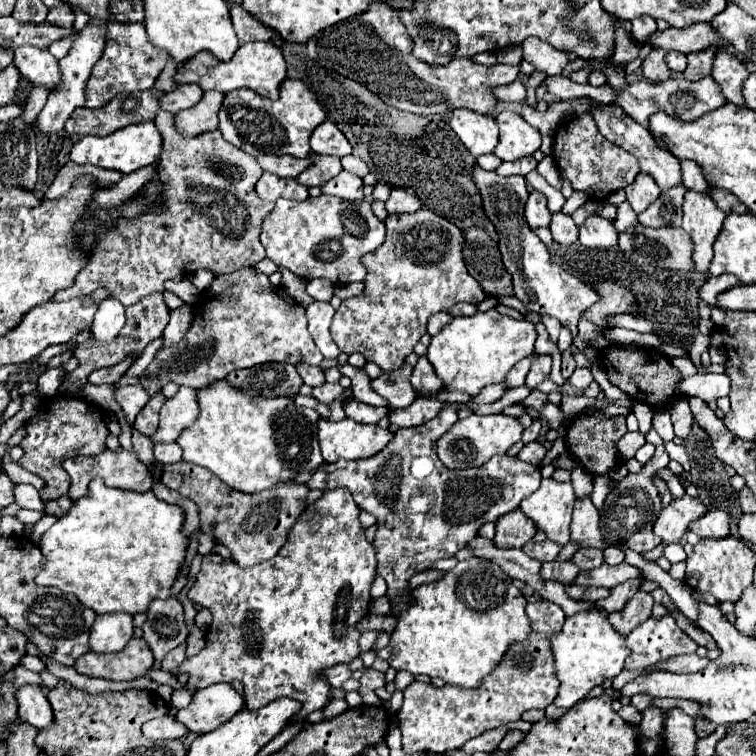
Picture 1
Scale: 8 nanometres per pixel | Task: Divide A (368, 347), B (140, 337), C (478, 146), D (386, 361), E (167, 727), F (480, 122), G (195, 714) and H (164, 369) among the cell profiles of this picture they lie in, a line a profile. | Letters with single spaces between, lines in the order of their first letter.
A D
B
C F
E
G
H

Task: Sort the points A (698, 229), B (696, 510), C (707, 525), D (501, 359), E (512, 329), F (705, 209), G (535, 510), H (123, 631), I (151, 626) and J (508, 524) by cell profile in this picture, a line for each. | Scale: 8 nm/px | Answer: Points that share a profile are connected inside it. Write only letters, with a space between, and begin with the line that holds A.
A F
B
C
D E
G
H
I
J

